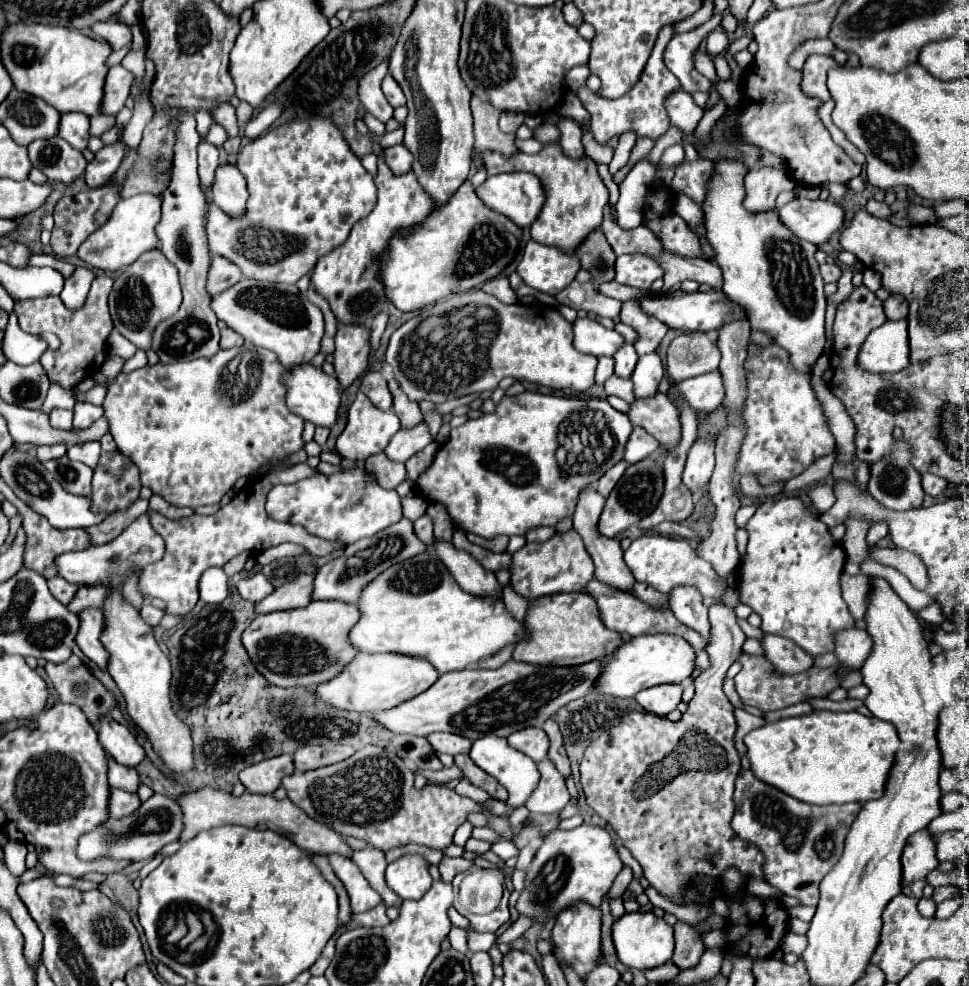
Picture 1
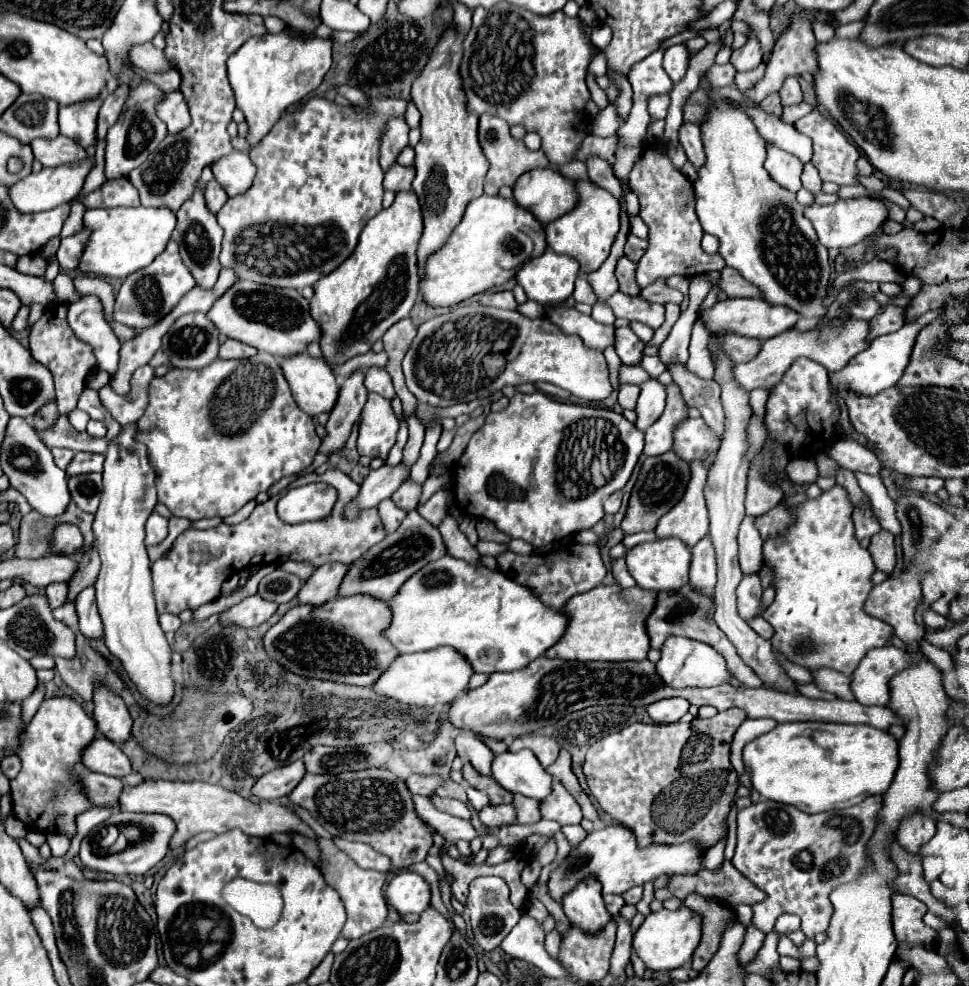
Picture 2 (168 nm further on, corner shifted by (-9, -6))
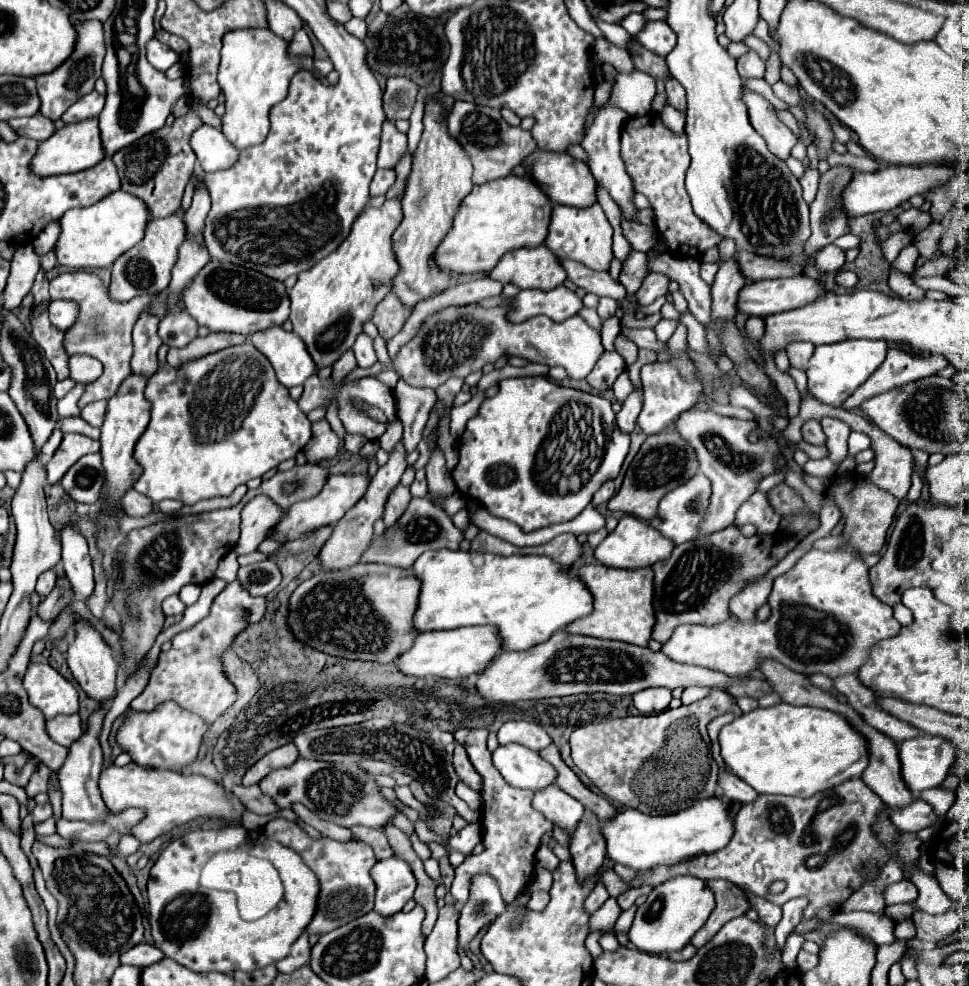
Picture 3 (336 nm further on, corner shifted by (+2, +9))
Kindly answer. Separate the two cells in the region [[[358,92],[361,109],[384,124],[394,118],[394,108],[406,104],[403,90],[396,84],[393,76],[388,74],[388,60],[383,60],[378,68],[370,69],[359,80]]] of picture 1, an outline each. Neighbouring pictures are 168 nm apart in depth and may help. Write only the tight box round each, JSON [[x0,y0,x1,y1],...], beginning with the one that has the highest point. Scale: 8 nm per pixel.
[[358,60,394,124],[382,74,406,108]]

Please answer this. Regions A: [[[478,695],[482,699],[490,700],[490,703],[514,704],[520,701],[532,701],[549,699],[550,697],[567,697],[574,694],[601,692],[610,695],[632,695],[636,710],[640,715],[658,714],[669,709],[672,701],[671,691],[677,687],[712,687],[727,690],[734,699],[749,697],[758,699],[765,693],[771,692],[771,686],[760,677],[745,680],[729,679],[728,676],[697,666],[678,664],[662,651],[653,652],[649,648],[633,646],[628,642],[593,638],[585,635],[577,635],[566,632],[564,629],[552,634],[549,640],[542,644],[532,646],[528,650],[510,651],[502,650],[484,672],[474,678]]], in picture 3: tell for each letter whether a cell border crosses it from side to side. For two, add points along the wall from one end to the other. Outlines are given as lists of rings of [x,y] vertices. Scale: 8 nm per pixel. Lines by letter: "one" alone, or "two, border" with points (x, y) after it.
A: two, border (671, 690), (663, 686), (646, 687), (632, 695)

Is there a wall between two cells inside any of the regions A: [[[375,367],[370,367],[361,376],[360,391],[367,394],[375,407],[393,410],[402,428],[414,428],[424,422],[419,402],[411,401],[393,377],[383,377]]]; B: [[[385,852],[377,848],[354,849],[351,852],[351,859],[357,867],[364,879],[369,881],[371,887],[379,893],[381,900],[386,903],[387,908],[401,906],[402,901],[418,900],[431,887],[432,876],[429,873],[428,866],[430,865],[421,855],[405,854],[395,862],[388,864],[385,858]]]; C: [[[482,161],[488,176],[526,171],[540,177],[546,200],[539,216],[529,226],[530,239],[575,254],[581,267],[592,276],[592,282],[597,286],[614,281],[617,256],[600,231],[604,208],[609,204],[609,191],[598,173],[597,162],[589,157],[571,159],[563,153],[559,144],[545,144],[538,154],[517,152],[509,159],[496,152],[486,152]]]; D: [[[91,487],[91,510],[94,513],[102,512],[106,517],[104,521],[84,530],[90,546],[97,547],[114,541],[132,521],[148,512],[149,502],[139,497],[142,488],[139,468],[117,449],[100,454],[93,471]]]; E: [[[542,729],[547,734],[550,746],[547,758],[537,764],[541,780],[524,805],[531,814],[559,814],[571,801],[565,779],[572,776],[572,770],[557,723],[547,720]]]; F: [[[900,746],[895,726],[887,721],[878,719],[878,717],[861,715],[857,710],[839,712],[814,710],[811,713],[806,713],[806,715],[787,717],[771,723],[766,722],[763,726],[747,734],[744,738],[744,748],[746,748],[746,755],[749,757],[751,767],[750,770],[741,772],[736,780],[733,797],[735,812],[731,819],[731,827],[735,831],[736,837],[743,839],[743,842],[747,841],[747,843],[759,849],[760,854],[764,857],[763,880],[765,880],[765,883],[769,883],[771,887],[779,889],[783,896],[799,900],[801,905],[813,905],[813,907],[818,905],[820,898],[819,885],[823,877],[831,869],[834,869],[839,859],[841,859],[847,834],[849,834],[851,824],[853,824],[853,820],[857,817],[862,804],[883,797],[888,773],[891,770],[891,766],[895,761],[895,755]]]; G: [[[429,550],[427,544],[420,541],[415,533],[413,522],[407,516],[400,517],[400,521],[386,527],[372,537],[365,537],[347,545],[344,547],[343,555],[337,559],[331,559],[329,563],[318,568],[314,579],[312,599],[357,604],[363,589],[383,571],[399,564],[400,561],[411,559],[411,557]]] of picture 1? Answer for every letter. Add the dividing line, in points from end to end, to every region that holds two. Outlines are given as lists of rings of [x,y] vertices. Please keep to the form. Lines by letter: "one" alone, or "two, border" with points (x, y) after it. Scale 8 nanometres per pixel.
A: two, border (388, 379), (387, 388), (392, 399), (392, 409)
B: two, border (388, 864), (383, 873), (384, 881), (386, 886), (402, 900)
C: two, border (599, 230), (595, 230), (574, 251), (575, 253)
D: two, border (139, 497), (126, 508), (106, 516)
E: two, border (547, 757), (555, 768), (564, 779)
F: two, border (750, 770), (764, 783), (771, 784), (804, 802), (823, 805), (857, 800), (862, 803)
G: one

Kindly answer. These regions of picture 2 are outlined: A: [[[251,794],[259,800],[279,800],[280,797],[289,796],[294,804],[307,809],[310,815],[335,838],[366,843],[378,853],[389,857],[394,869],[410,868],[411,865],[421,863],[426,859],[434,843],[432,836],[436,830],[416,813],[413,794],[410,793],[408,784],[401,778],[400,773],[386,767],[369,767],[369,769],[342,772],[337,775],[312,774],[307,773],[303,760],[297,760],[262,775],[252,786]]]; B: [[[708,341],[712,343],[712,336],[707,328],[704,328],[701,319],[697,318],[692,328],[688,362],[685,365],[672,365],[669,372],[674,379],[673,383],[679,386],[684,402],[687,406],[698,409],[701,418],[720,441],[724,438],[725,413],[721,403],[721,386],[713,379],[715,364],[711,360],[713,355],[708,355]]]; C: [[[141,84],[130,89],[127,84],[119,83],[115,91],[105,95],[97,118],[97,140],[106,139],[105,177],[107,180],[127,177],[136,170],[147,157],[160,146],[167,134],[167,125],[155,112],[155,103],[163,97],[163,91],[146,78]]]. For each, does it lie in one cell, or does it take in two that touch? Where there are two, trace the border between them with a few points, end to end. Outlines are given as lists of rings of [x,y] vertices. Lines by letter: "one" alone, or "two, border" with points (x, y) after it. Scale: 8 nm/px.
A: two, border (306, 772), (289, 793), (289, 796)
B: two, border (685, 365), (684, 367), (696, 376), (702, 379), (712, 379)
C: two, border (130, 89), (128, 97), (123, 104), (123, 110), (105, 134), (105, 138)

